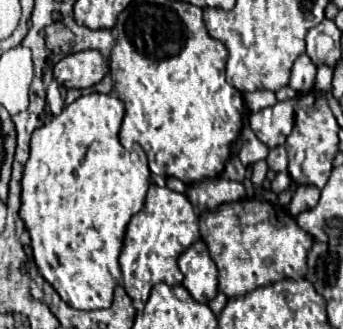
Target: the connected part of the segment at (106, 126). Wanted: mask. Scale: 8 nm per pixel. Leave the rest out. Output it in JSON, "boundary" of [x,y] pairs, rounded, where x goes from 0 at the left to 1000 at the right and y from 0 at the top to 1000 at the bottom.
{"boundary":[[[262,283],[227,295],[216,313],[187,325],[169,356],[93,404],[87,483],[70,502],[58,660],[93,720],[111,824],[163,878],[181,915],[245,945],[309,939],[327,927],[332,872],[356,842],[344,775],[356,763],[367,684],[379,660],[414,635],[437,562],[437,514],[420,453],[391,441],[367,459],[350,441],[344,398],[356,356],[362,313],[332,289]]]}

